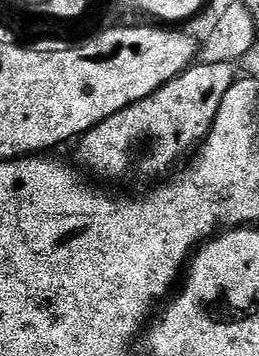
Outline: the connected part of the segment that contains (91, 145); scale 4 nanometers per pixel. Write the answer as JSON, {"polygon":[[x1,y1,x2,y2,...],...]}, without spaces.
{"polygon":[[229,62,224,64,194,63,171,82,167,82,159,90,152,92,147,98,119,110,119,114,111,114,111,118,99,122,99,126,95,126,80,137,78,144,81,145,77,148,77,156,82,164,80,167,86,173,89,171,91,175,98,176,101,180,154,179,153,181,156,181,172,173,182,163,180,160,185,155,188,157,209,133,209,127,213,124,215,114,219,110,223,94,227,94,227,90,234,82,233,68,234,65]]}

